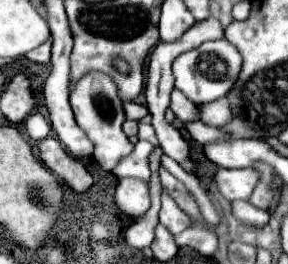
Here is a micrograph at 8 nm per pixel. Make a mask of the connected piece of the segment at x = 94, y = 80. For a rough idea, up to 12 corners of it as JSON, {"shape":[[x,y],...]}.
{"shape":[[104,73],[70,87],[94,159],[112,171],[134,151],[118,89]]}

